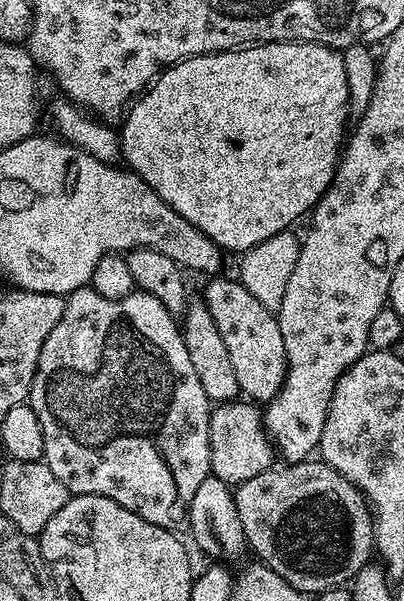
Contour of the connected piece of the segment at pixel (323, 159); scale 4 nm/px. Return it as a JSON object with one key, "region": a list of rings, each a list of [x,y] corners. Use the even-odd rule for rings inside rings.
{"region":[[[260,42],[254,46],[244,46],[229,52],[213,52],[205,56],[190,56],[171,68],[164,68],[153,83],[126,109],[122,117],[123,128],[119,141],[123,147],[123,160],[130,171],[138,174],[170,208],[177,210],[185,222],[197,226],[224,253],[248,252],[257,242],[273,238],[273,234],[288,231],[299,219],[306,217],[319,199],[327,192],[327,187],[335,179],[335,169],[341,159],[341,149],[345,144],[343,127],[349,121],[347,103],[349,85],[345,83],[345,62],[342,55],[325,44],[310,42]]]}

